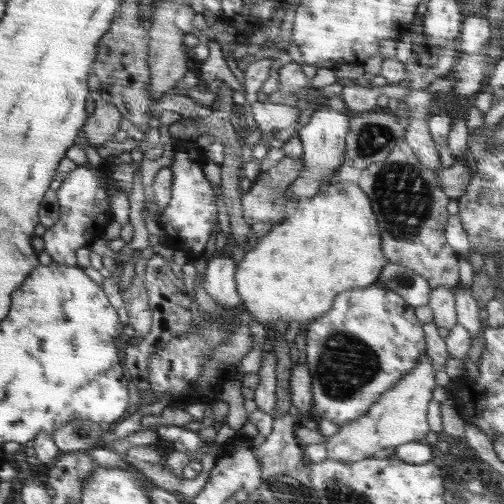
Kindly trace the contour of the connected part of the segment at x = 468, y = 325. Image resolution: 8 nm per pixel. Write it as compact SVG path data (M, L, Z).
M460 282L452 289L455 296L457 323L461 324L472 337L476 337L484 324L477 300L472 296L471 289L463 287Z

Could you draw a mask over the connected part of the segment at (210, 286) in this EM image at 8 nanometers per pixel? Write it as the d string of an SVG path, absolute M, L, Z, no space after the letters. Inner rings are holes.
M216 253L209 256L204 280L201 282L215 302L227 309L241 307L242 304L235 282L236 269L230 256Z

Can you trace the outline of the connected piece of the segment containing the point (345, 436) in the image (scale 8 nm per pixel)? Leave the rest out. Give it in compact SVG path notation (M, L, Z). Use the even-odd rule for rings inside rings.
M422 358L416 368L371 406L368 413L358 420L340 425L338 433L327 437L324 443L328 459L344 464L360 462L384 448L394 448L412 440L424 441L424 436L428 434L429 423L426 422L426 408L429 408L428 402L432 400L432 390L436 388L434 369L430 358Z

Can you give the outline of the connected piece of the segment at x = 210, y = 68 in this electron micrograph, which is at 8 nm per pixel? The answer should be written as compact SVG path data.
M210 42L210 56L207 60L202 62L199 70L200 83L206 82L209 84L215 78L221 78L232 90L241 92L245 96L245 89L235 75L232 74L231 69L226 64L226 60L222 53L222 47L218 42Z

